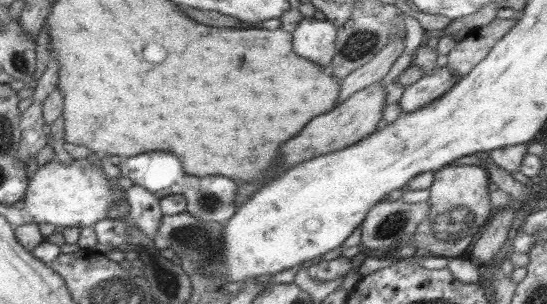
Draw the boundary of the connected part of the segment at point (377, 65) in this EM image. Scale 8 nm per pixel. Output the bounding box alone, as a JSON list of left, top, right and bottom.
[335,36,404,105]

